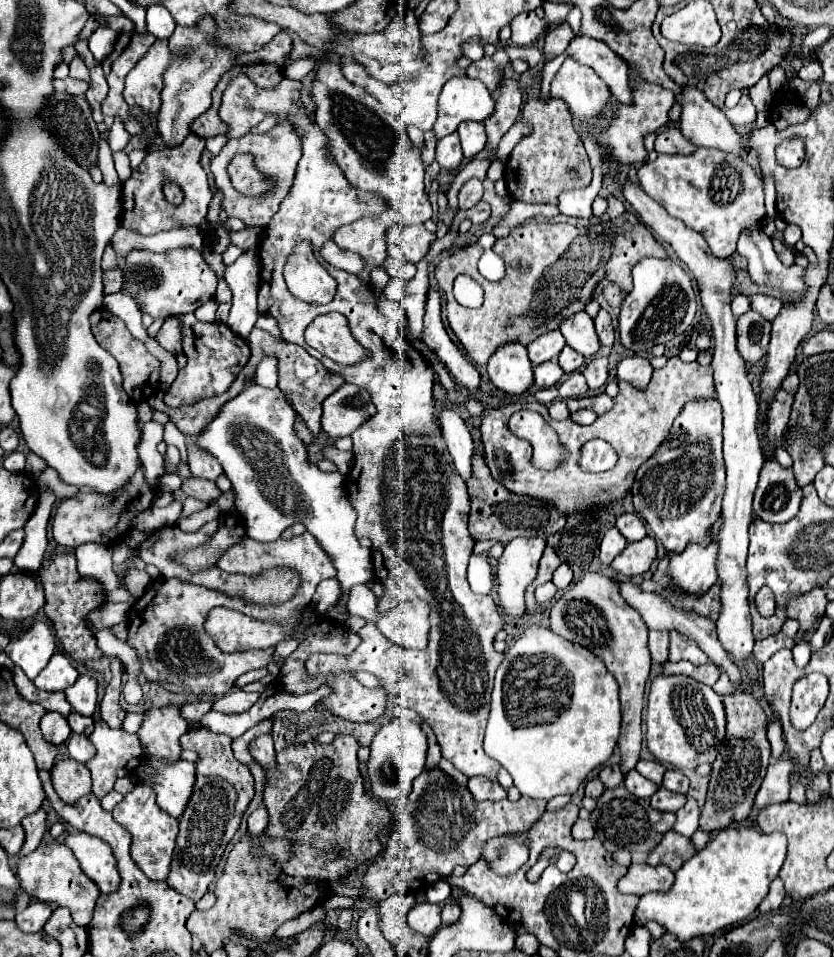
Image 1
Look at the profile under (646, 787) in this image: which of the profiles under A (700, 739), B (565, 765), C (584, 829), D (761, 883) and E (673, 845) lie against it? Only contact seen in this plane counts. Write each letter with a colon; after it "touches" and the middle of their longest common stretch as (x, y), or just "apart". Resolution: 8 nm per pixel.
A: apart
B: apart
C: apart
D: apart
E: apart

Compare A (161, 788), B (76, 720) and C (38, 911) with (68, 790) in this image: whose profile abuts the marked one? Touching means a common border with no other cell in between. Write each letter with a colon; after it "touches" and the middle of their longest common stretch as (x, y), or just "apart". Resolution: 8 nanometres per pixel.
A: apart
B: apart
C: apart

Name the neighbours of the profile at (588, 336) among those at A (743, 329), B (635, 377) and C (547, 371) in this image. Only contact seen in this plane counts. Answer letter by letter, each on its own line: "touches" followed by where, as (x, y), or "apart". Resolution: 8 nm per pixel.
A: apart
B: apart
C: apart

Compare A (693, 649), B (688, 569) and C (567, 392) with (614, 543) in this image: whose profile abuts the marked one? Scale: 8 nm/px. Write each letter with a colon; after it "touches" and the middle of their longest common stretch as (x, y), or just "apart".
A: apart
B: apart
C: apart

